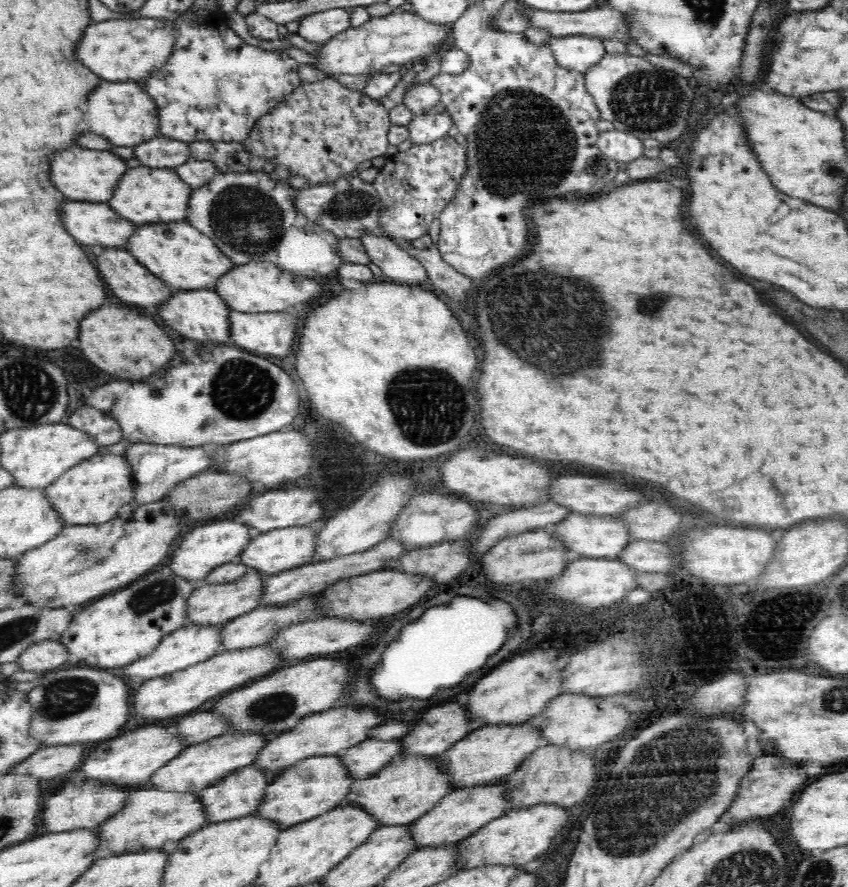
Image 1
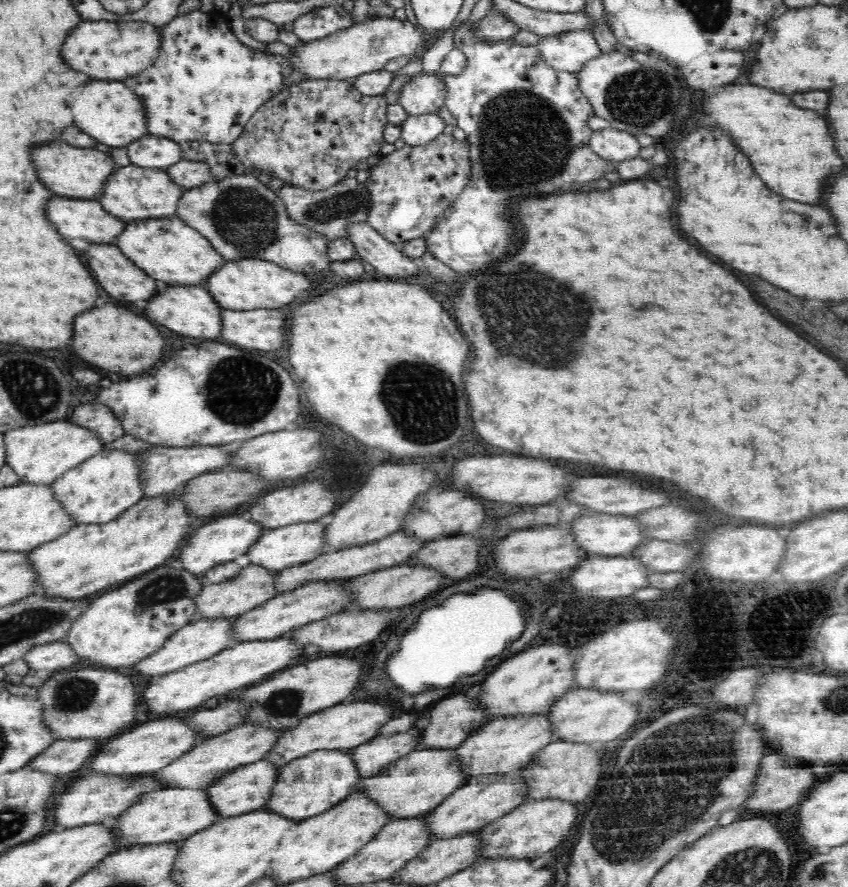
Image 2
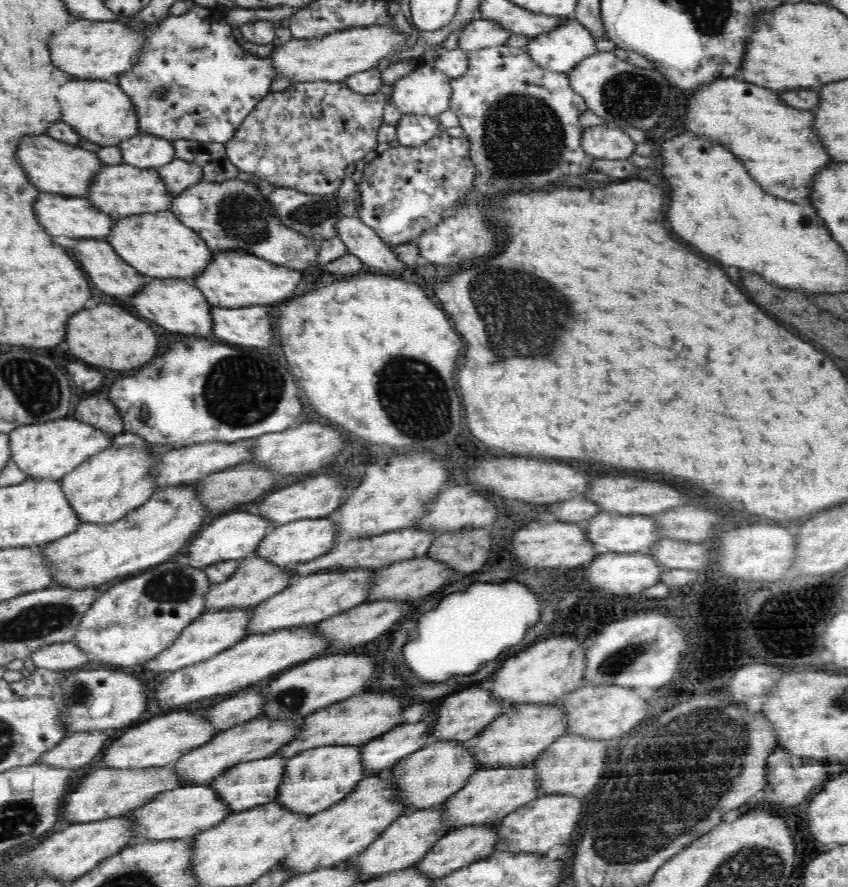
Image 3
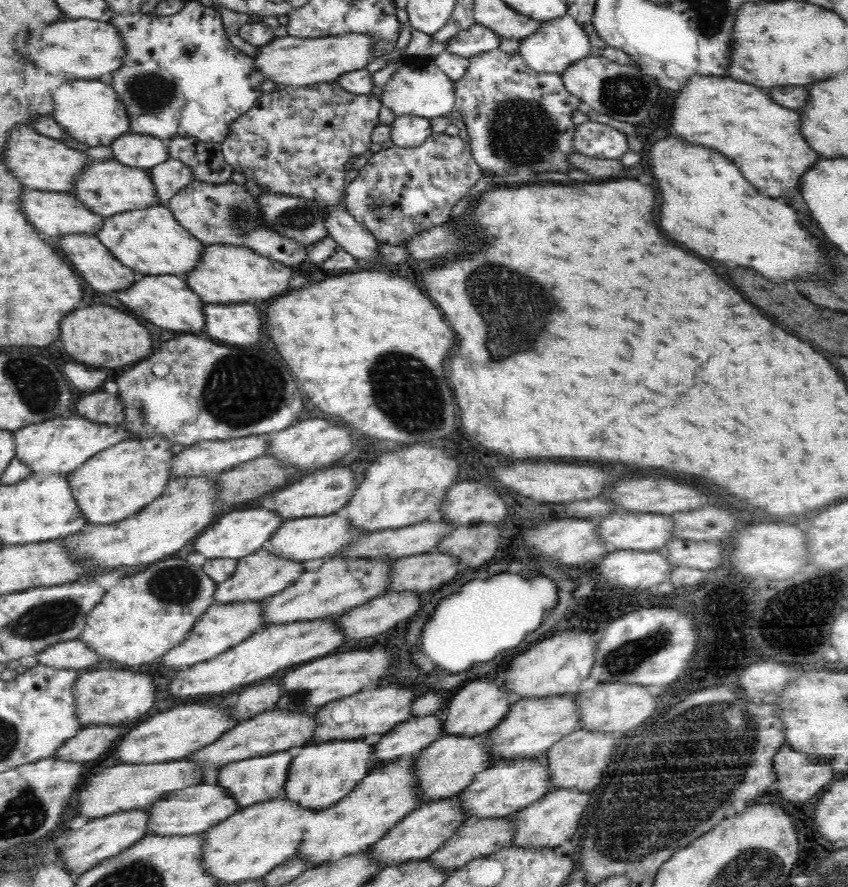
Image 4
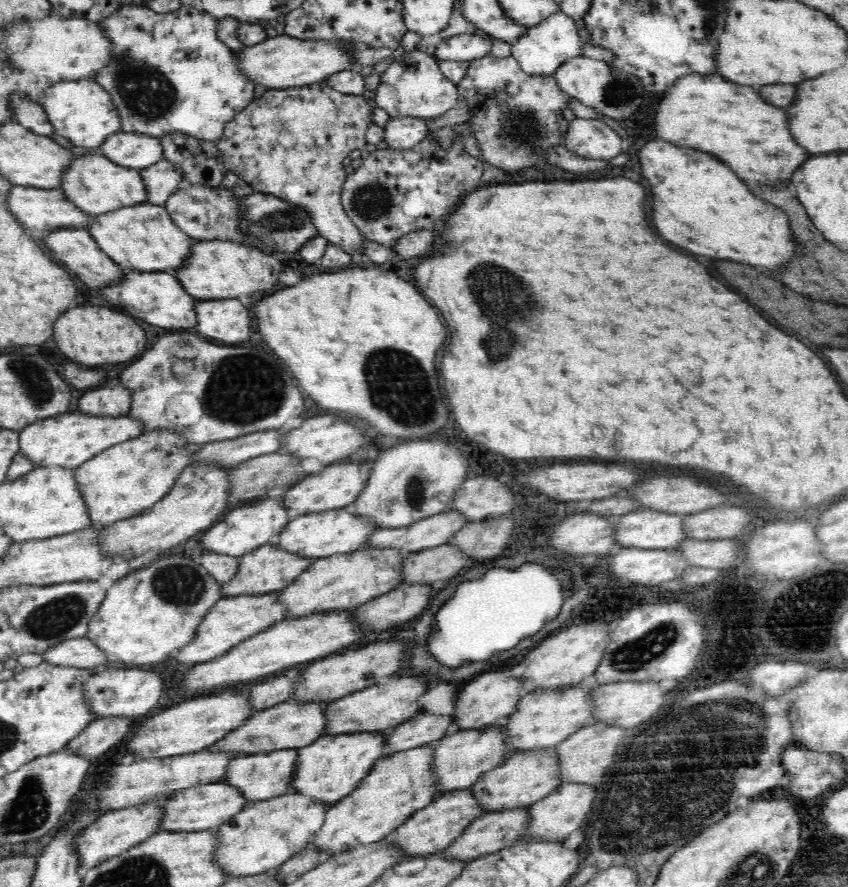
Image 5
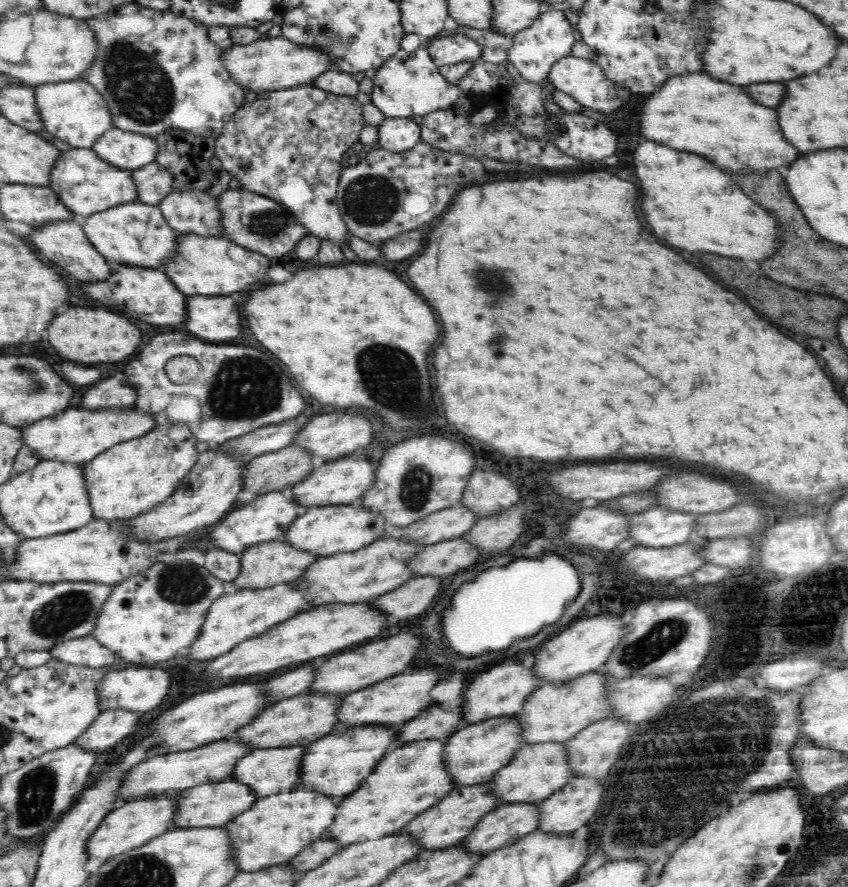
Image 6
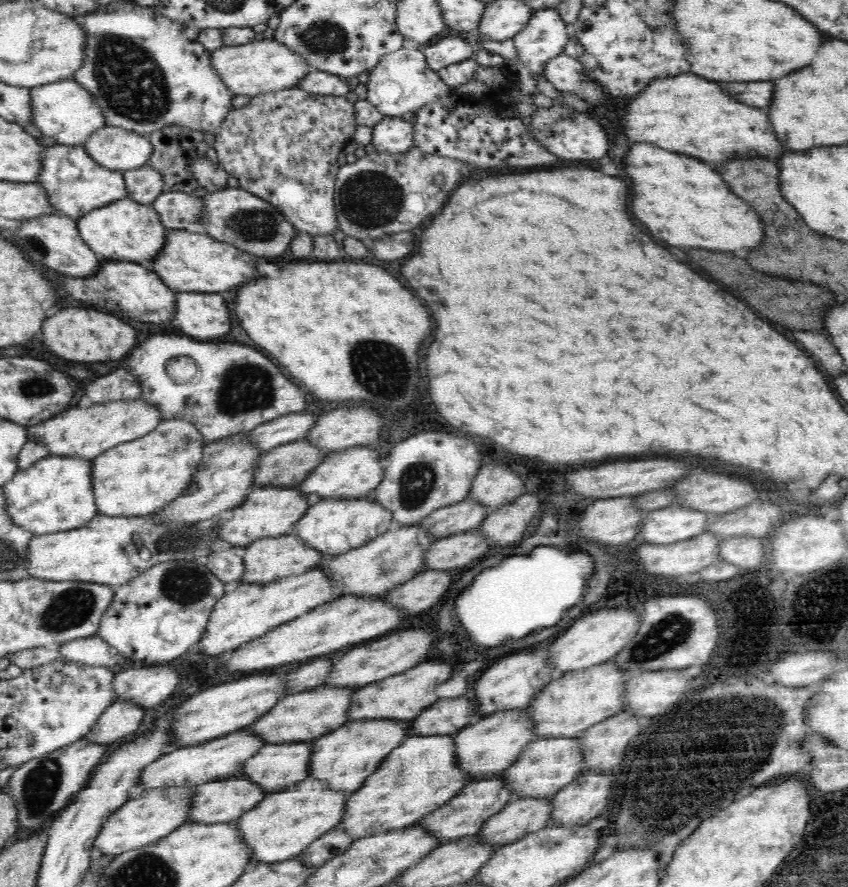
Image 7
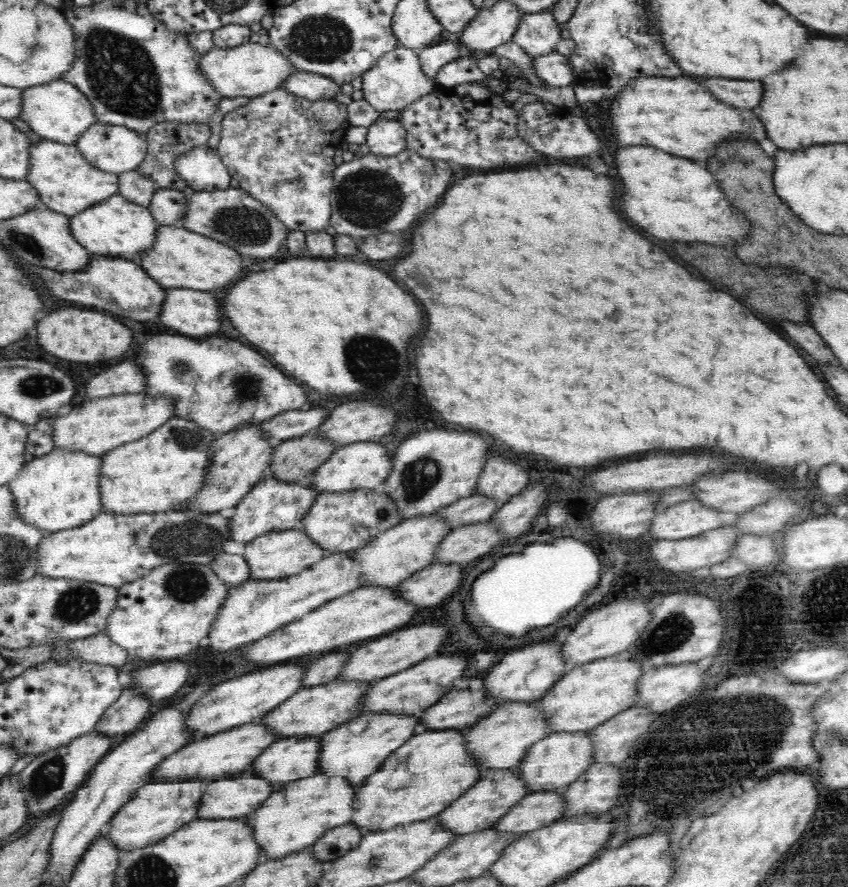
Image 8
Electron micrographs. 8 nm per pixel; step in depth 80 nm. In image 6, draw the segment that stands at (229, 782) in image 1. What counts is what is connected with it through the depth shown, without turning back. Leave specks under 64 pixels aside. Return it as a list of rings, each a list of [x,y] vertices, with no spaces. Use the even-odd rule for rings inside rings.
[[[270,748],[270,750],[253,750],[233,766],[230,780],[248,786],[256,799],[274,796],[280,792],[292,792],[298,780],[298,768],[302,759],[303,748]]]

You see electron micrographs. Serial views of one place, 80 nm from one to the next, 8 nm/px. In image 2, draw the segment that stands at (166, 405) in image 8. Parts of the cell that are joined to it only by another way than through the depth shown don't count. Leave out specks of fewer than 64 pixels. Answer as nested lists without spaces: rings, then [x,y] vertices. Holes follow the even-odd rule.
[[[70,420],[15,428],[3,434],[2,442],[5,464],[18,475],[19,482],[48,487],[70,468],[104,450],[103,444],[94,433]]]

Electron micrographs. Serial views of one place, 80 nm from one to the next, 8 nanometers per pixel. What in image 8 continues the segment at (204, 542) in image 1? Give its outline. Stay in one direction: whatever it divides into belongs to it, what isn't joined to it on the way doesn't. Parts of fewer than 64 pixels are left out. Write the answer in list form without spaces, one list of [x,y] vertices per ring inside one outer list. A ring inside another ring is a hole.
[[[274,478],[261,479],[238,503],[238,506],[235,506],[235,513],[228,524],[230,540],[248,544],[273,530],[284,532],[299,527],[316,496],[312,487],[277,482]]]

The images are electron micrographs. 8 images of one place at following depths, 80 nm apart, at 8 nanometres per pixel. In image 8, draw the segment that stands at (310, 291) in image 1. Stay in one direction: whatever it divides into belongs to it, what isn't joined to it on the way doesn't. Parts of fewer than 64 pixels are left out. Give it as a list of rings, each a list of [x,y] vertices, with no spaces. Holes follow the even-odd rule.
[[[160,227],[156,244],[146,256],[142,256],[141,265],[166,288],[192,288],[214,292],[246,276],[244,260],[234,248],[187,228]]]

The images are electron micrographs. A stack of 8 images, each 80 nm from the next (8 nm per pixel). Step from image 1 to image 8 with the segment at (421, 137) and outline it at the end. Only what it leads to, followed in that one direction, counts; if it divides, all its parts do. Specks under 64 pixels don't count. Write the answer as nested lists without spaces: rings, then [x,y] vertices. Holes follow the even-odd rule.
[[[380,117],[369,126],[367,144],[374,154],[394,156],[408,150],[406,127],[400,119]]]

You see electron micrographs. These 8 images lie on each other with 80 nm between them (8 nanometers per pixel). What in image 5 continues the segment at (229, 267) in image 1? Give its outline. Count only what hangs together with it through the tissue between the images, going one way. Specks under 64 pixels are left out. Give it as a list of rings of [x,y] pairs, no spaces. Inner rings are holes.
[[[144,204],[141,207],[122,208],[108,214],[94,216],[88,230],[97,240],[100,248],[125,270],[140,272],[175,273],[188,267],[193,259],[196,240],[188,236],[174,223],[166,206]]]

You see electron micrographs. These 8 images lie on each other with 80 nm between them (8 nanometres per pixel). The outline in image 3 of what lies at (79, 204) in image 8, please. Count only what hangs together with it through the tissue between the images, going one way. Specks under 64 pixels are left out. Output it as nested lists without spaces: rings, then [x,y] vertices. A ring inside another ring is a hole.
[[[123,162],[106,167],[93,184],[93,194],[87,197],[102,212],[118,220],[128,216],[158,215],[172,211],[176,195],[157,169],[138,168]]]

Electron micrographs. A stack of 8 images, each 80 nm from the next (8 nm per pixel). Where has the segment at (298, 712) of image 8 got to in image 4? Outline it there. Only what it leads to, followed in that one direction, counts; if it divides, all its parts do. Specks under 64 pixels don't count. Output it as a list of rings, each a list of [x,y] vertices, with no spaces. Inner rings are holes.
[[[264,712],[254,716],[252,720],[242,721],[226,732],[222,733],[205,748],[192,752],[184,758],[187,762],[192,762],[196,769],[202,771],[202,778],[206,781],[212,780],[219,769],[228,764],[238,763],[248,758],[258,758],[258,756],[268,756],[272,752],[288,750],[288,748],[300,747],[304,740],[310,738],[310,732],[314,728],[314,722],[306,714],[286,714],[286,712]]]

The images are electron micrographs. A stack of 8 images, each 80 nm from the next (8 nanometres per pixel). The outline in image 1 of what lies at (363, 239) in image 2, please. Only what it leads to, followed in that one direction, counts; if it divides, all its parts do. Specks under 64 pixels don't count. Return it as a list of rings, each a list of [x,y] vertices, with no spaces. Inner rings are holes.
[[[364,235],[362,242],[366,245],[372,261],[383,273],[399,285],[418,287],[429,281],[426,267],[404,252],[392,239]]]

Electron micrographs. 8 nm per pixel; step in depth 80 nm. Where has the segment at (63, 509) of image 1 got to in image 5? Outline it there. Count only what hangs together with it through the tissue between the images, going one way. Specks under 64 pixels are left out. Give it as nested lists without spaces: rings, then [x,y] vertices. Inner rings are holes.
[[[158,429],[115,444],[79,466],[74,471],[74,488],[82,497],[90,526],[98,530],[138,516],[155,501],[162,500],[188,462],[189,451],[186,451],[185,444],[172,430]]]

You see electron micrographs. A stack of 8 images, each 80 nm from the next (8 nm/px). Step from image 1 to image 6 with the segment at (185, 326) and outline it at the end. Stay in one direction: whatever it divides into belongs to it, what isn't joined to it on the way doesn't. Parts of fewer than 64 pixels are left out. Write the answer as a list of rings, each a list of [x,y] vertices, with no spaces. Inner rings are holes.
[[[121,266],[116,268],[110,280],[98,282],[84,288],[88,296],[100,300],[104,306],[116,308],[118,314],[152,322],[156,326],[186,326],[188,316],[188,298],[176,288],[176,284],[162,269],[145,269]]]

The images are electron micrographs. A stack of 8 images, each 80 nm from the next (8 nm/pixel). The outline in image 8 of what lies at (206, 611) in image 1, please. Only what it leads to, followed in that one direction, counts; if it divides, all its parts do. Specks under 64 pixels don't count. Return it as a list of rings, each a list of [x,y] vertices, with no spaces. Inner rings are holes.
[[[299,527],[289,531],[272,531],[259,536],[245,546],[243,557],[248,563],[248,578],[252,580],[276,580],[292,576],[309,569],[321,561],[326,553],[310,537],[306,536]]]

